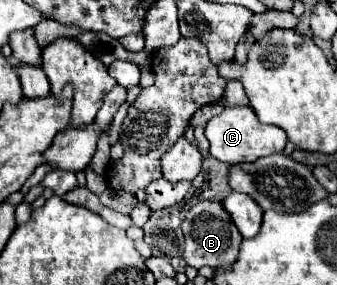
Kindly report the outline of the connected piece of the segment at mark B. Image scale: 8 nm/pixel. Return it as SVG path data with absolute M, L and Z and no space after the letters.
M201 201L201 203L193 205L185 215L183 233L185 233L183 259L185 259L187 265L191 265L195 269L199 269L203 265L209 265L209 267L217 269L217 267L233 265L237 261L243 237L237 231L231 217L227 215L227 211L221 207L221 203L217 203L217 201Z

